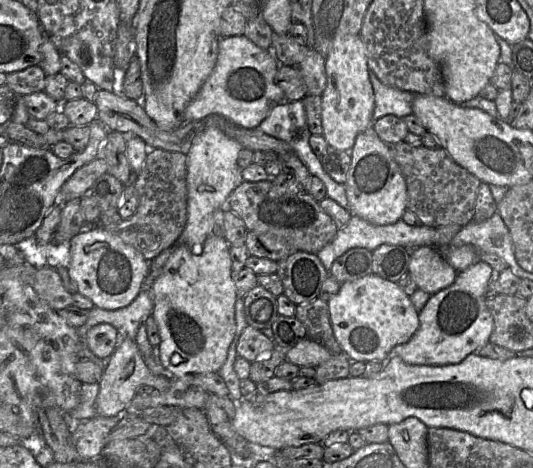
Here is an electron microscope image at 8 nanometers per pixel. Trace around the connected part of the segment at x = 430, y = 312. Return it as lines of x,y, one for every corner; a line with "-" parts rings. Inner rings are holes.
483,261
458,272
452,285
431,295
419,312
420,325
417,332
408,342
395,346
388,358
398,356
410,365
458,364
469,354
476,353
485,346
494,329
493,317
487,308
485,296
493,275
496,272

